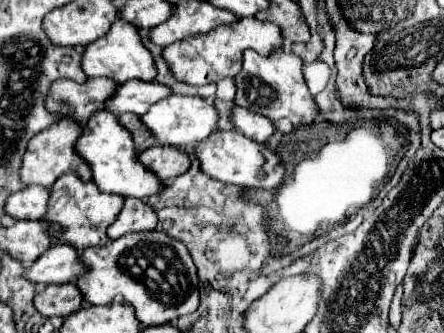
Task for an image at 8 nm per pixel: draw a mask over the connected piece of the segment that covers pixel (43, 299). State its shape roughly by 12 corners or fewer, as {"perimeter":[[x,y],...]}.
{"perimeter":[[76,283],[46,285],[34,305],[46,317],[84,307]]}

